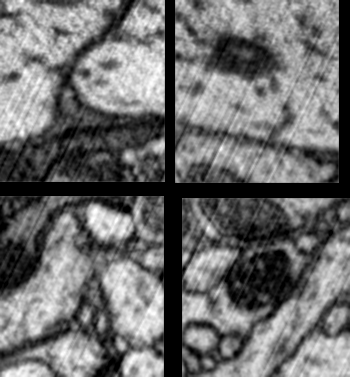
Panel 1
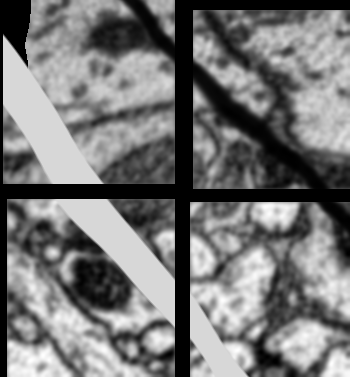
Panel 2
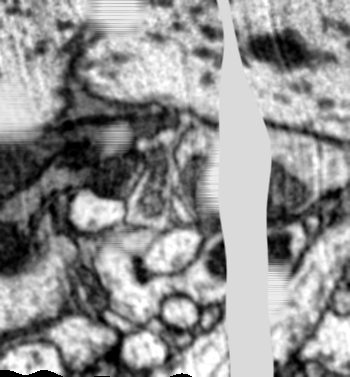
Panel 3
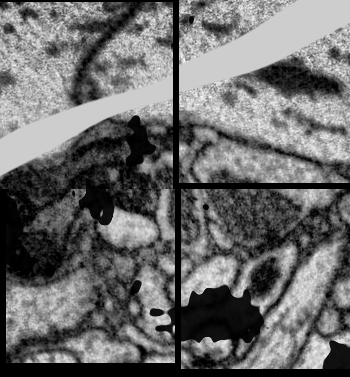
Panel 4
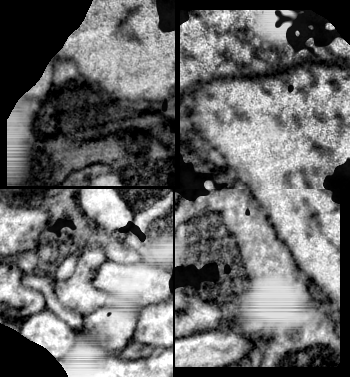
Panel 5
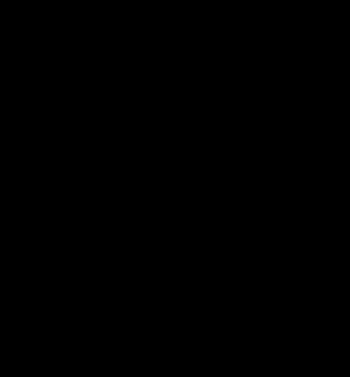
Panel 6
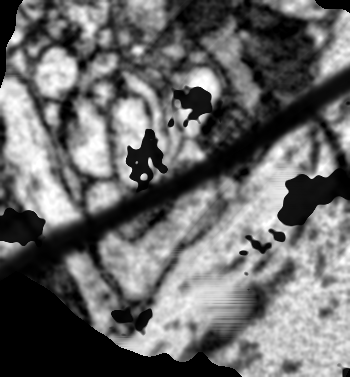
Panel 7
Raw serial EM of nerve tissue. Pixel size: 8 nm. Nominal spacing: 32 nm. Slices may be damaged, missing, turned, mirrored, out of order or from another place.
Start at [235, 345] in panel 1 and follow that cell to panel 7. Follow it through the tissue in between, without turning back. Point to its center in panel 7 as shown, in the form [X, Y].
[74, 187]

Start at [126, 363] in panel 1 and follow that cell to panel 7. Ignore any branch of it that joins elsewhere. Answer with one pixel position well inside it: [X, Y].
[54, 74]

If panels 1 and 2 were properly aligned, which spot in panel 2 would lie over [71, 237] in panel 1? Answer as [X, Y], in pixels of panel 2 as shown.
[309, 221]

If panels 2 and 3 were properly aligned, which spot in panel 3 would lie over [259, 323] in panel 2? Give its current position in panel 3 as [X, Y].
[117, 316]

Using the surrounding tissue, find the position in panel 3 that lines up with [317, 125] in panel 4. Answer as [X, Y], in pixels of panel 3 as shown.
[329, 101]

